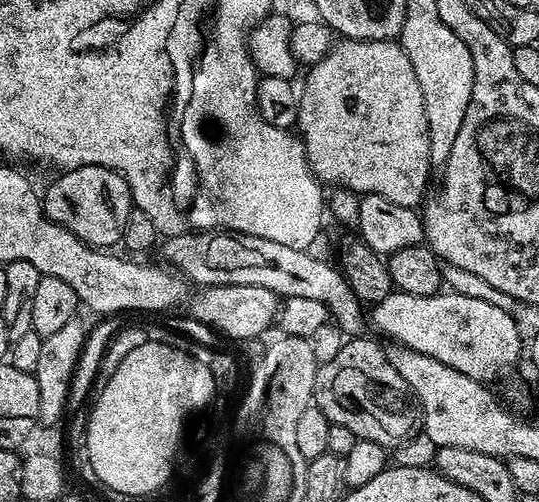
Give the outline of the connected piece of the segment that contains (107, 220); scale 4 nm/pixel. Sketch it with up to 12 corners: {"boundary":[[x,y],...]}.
{"boundary":[[83,165],[43,191],[45,216],[88,247],[122,242],[134,209],[120,171]]}

